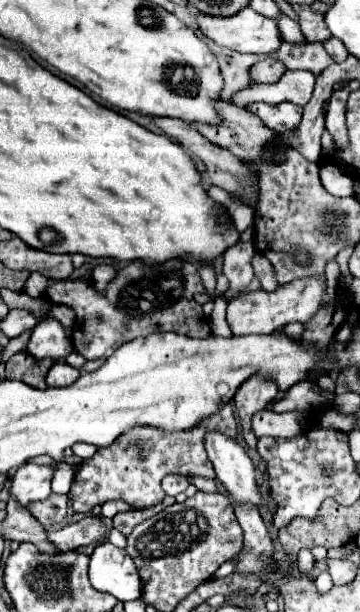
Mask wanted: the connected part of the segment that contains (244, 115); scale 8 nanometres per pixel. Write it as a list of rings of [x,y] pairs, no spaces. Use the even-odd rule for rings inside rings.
[[[218,98],[218,118],[222,118],[218,126],[208,126],[202,122],[190,122],[190,126],[212,144],[228,148],[234,156],[242,160],[246,158],[248,162],[260,158],[260,150],[270,142],[270,138],[276,136],[246,108],[232,106],[222,98]]]

